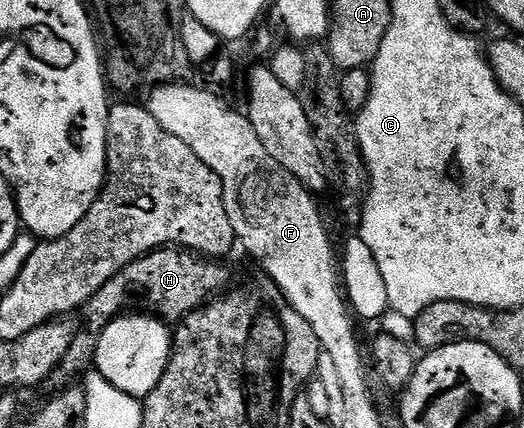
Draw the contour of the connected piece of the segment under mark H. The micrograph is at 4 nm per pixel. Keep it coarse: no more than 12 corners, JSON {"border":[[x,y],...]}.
{"border":[[175,246],[118,270],[49,374],[55,394],[93,367],[96,337],[141,304],[165,322],[229,291],[224,262]]}

